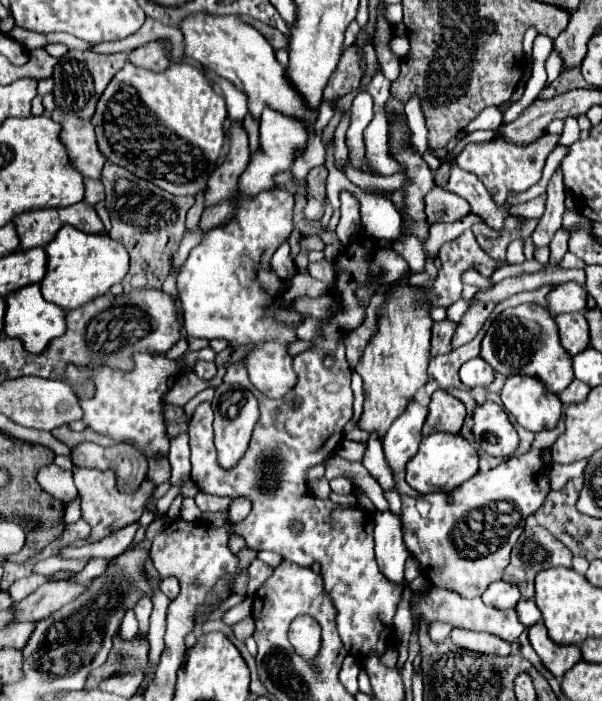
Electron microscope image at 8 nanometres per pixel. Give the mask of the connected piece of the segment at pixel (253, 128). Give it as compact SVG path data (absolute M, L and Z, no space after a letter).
M247 114L243 120L243 127L247 131L250 151L253 154L259 149L259 120Z

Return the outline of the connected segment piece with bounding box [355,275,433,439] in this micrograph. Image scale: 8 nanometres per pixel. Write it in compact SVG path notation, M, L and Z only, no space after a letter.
M409 275L393 283L385 305L379 309L379 331L373 335L365 353L355 367L363 377L365 405L359 419L359 427L367 433L379 433L379 439L385 437L389 425L407 409L415 399L415 393L427 385L427 365L429 365L429 339L431 339L431 317L429 307L413 309L415 285L409 283Z

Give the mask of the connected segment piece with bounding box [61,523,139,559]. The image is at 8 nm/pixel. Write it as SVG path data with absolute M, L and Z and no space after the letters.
M131 523L131 525L123 527L123 529L119 529L117 533L111 533L107 537L103 537L101 541L85 543L81 547L65 547L61 551L61 557L71 557L71 559L77 559L77 557L113 559L113 557L117 557L119 553L123 553L131 545L137 529L139 529L139 523Z

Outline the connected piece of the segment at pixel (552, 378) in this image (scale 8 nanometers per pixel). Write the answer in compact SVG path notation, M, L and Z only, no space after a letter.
M525 303L505 309L487 329L481 343L481 357L503 375L533 375L553 393L561 393L573 379L571 355L561 347L559 329L549 311L541 305Z

